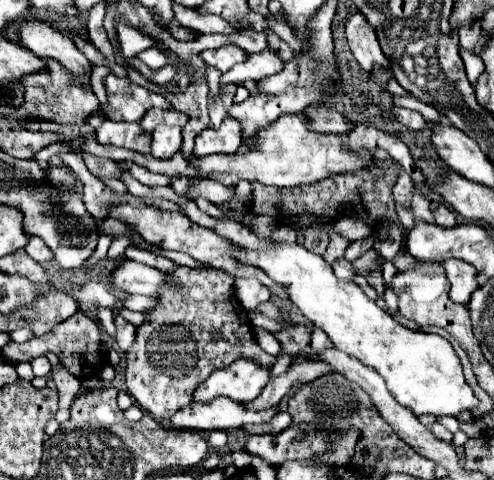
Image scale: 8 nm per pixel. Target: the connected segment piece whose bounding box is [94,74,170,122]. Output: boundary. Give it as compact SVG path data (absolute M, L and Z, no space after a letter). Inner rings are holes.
M108 74L104 80L108 104L100 106L94 116L108 118L108 120L120 120L120 122L138 122L146 114L146 110L158 106L158 108L170 108L170 104L156 92L150 92L138 84L132 84L128 78L118 78L114 74Z

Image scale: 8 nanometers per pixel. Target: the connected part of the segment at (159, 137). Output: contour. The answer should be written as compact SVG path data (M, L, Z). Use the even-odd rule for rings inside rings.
M160 124L152 132L152 156L156 158L170 158L182 146L182 128L180 126L166 126Z

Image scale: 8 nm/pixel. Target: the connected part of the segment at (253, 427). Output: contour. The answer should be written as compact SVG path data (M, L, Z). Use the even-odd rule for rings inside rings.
M278 412L270 422L266 424L250 424L244 428L248 434L278 434L284 428L288 428L292 424L290 414L288 412Z

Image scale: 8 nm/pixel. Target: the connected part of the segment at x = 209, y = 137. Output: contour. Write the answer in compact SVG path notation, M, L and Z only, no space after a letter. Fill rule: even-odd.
M230 116L224 118L220 128L204 128L194 140L194 156L210 156L210 154L230 154L240 146L240 124Z

